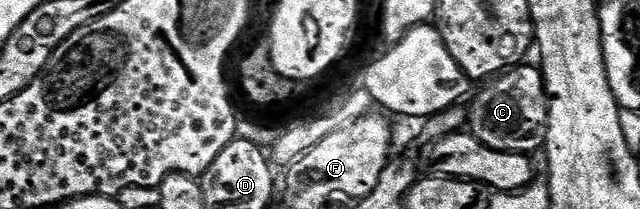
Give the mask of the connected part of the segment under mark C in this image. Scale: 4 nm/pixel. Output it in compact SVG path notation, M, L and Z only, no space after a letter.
M519 64L487 81L478 95L475 93L474 107L468 110L469 133L477 136L488 148L496 148L500 152L516 152L533 155L533 150L541 151L546 145L546 129L550 119L550 97L546 95L546 81L542 79L542 71L537 65Z

